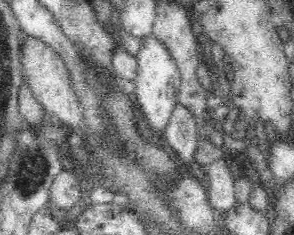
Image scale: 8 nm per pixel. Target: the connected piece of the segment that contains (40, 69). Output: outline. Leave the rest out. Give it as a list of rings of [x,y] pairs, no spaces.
[[[26,36],[26,41],[23,42],[20,60],[23,65],[23,79],[32,90],[34,97],[43,105],[45,113],[48,114],[48,120],[68,127],[80,125],[82,108],[72,90],[72,80],[64,60],[44,42],[30,36]]]

